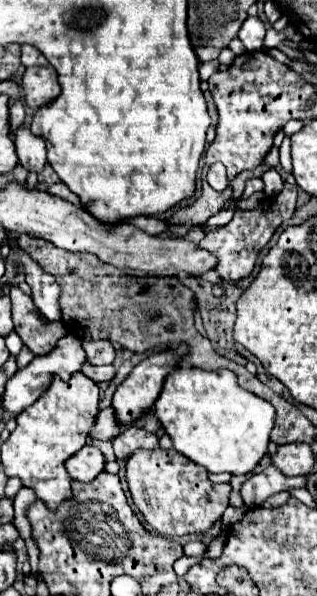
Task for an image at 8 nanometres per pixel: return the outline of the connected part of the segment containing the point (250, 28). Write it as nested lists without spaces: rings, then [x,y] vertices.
[[[249,16],[239,30],[239,40],[245,44],[249,52],[257,52],[263,48],[263,36],[265,36],[265,24],[257,16]]]

